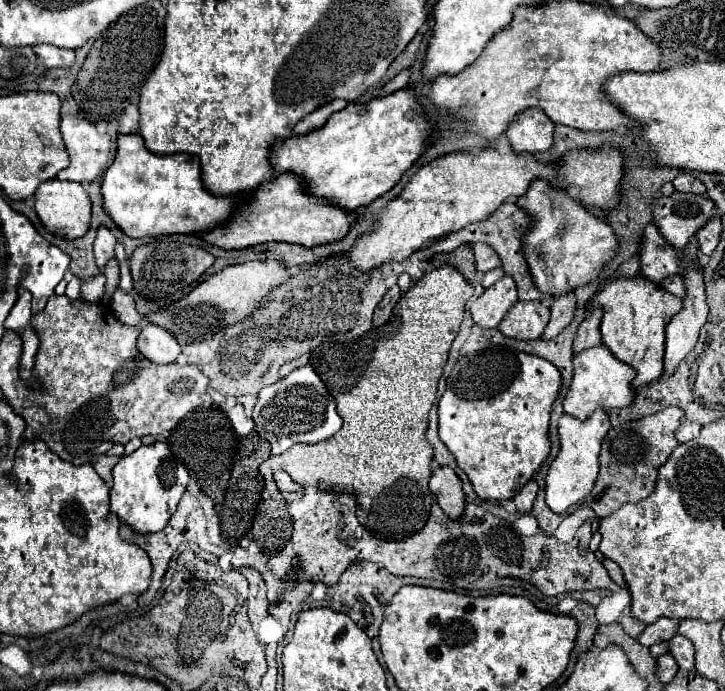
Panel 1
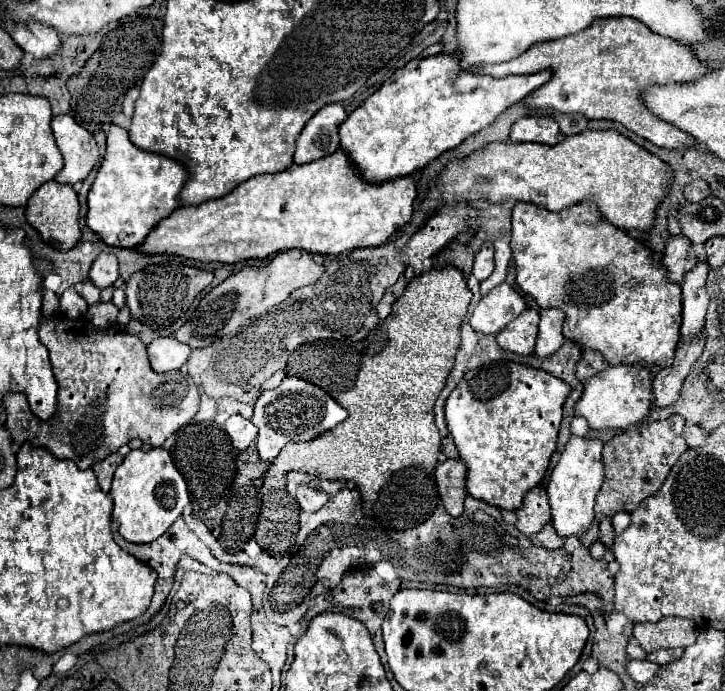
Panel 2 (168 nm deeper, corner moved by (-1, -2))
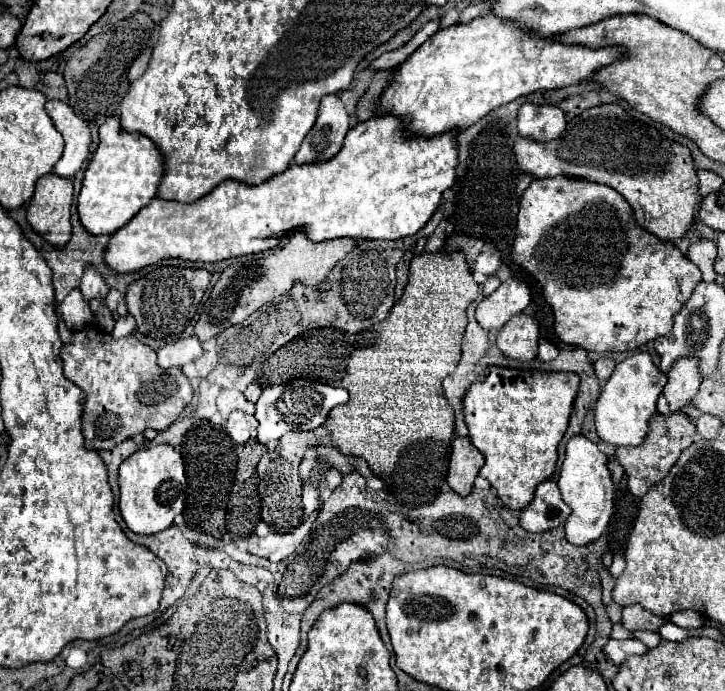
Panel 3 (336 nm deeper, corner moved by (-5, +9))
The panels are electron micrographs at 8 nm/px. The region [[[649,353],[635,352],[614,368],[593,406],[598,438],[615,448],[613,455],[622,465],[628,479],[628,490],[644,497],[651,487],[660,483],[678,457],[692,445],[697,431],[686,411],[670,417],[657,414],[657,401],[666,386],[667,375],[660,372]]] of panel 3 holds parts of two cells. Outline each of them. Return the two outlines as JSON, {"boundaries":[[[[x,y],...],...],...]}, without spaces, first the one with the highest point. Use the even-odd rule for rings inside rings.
{"boundaries":[[[[635,352],[614,368],[593,406],[598,438],[613,448],[637,446],[645,442],[652,416],[657,415],[657,401],[666,386],[667,375],[660,372],[649,353]]],[[[686,411],[673,413],[670,417],[662,417],[657,414],[652,416],[645,442],[637,446],[615,448],[613,455],[625,471],[625,476],[628,479],[627,489],[630,490],[630,493],[642,498],[650,491],[651,487],[660,483],[668,475],[669,469],[678,461],[680,454],[692,445],[693,435],[696,431],[695,423],[690,420]]]]}

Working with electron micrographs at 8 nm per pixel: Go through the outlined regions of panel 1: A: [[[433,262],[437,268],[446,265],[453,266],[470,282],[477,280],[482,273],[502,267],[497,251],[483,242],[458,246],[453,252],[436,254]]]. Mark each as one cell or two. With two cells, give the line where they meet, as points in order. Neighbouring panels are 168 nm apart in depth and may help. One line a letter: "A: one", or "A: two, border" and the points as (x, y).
A: two, border (472, 245), (475, 269), (479, 274)

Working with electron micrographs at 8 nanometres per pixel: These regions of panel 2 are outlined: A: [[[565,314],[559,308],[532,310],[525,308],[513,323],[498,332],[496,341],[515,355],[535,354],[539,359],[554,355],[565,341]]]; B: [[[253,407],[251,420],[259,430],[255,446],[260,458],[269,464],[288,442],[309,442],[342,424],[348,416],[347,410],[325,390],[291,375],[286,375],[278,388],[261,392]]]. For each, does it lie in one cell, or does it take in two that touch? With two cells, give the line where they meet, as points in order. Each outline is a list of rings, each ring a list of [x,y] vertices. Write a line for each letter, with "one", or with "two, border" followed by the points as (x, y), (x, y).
A: two, border (539, 312), (540, 318), (533, 353)
B: one

